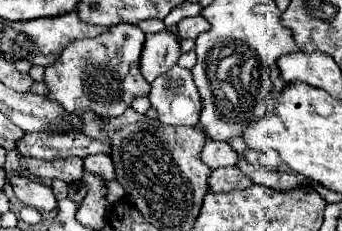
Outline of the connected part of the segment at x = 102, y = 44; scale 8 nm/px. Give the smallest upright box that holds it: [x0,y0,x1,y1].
[44,24,150,116]

